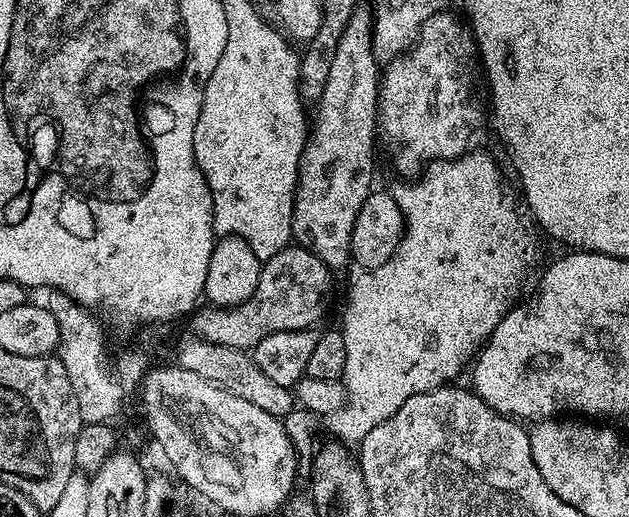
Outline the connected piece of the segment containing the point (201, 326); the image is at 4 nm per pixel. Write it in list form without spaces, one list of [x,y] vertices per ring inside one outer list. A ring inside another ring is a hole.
[[[297,243],[286,246],[284,251],[276,251],[272,259],[262,263],[262,274],[260,283],[256,283],[256,291],[244,303],[235,305],[232,309],[219,309],[217,307],[195,308],[189,318],[190,329],[195,338],[208,343],[216,343],[220,347],[236,347],[253,351],[256,343],[264,339],[264,335],[276,335],[276,331],[296,331],[297,329],[308,329],[317,326],[318,320],[330,309],[330,304],[334,301],[334,277],[335,274],[324,262],[312,251],[303,249]]]

